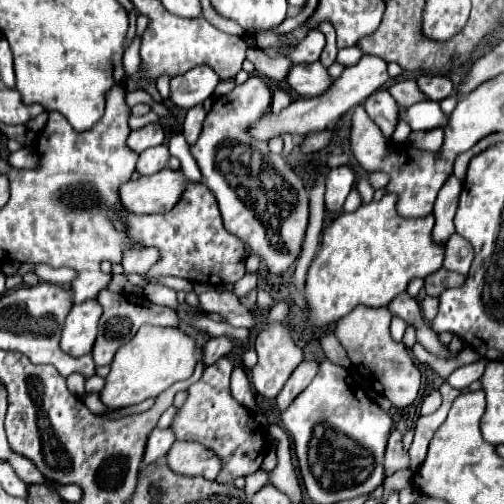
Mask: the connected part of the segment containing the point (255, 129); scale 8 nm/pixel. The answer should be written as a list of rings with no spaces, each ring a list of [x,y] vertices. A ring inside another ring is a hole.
[[[363,55],[357,65],[351,65],[343,71],[343,75],[333,83],[333,87],[319,97],[313,99],[297,99],[293,101],[287,109],[283,109],[279,115],[267,113],[261,121],[257,121],[249,131],[257,139],[271,139],[283,133],[293,133],[293,135],[307,135],[307,133],[317,133],[325,131],[331,123],[335,123],[345,111],[351,107],[363,103],[371,93],[379,91],[385,83],[389,81],[387,73],[387,63],[381,57],[375,55]]]

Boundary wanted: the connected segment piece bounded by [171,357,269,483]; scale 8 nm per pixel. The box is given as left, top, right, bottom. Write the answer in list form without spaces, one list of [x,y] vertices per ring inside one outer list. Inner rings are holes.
[[[227,357],[207,365],[203,377],[189,387],[189,397],[171,425],[179,441],[199,441],[225,461],[217,477],[219,483],[233,483],[237,477],[245,477],[257,471],[269,449],[265,443],[265,431],[255,421],[255,415],[229,395],[229,380],[233,369],[234,364]]]

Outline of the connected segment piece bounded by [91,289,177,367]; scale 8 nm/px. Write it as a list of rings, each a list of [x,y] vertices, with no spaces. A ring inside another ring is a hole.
[[[103,289],[97,297],[97,301],[103,307],[103,315],[99,319],[99,335],[95,339],[93,345],[93,361],[95,365],[109,365],[113,361],[115,351],[127,341],[131,339],[137,329],[145,323],[149,325],[165,325],[165,327],[177,327],[177,313],[171,307],[161,307],[161,305],[153,305],[149,299],[145,299],[143,293],[111,293],[107,289]]]

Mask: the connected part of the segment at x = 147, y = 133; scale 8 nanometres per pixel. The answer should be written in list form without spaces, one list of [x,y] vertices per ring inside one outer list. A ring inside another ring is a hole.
[[[149,123],[141,129],[135,129],[129,133],[129,139],[127,139],[127,145],[135,151],[135,153],[141,153],[149,147],[155,147],[155,145],[161,145],[165,139],[165,131],[161,127],[161,123]]]

